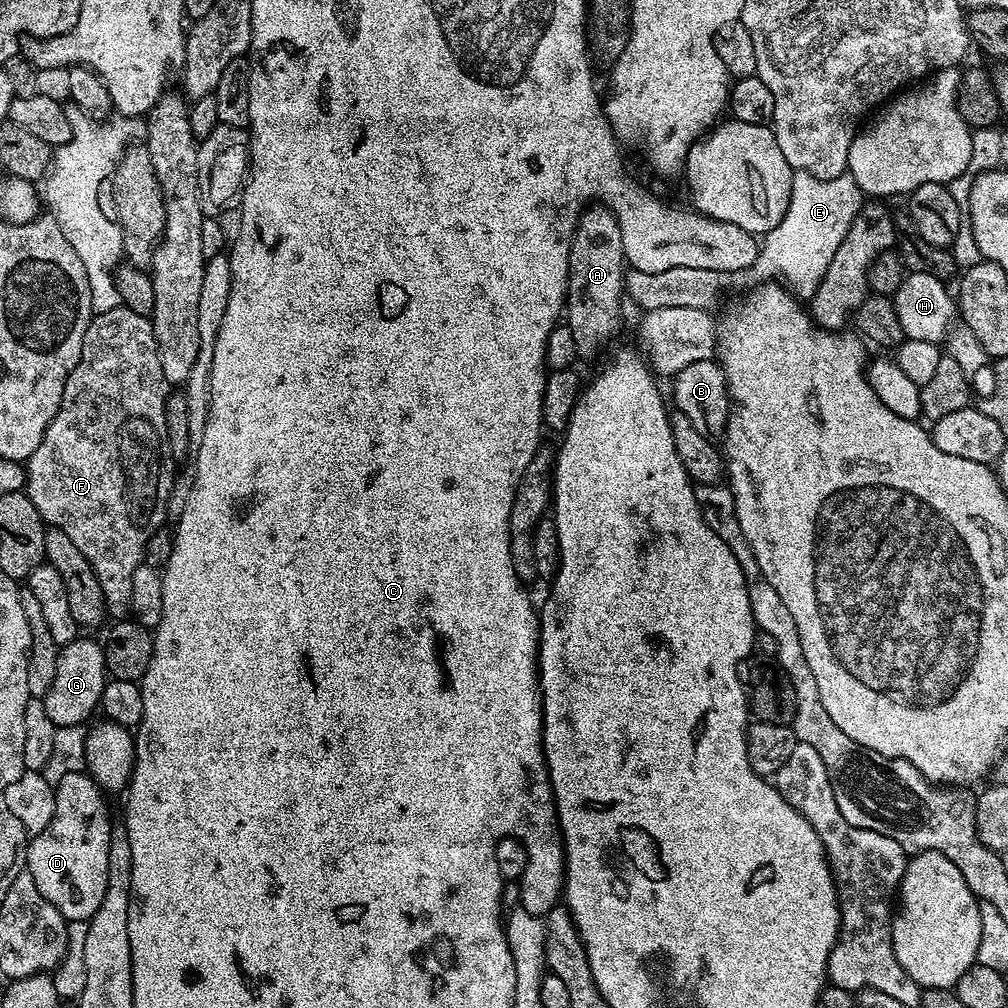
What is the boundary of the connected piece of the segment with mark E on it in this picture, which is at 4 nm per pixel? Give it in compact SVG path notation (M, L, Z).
M793 171L790 206L786 210L782 222L778 222L778 226L774 226L774 230L763 233L760 256L755 262L756 272L752 272L752 276L760 276L765 282L771 278L779 278L787 285L793 296L804 302L811 301L826 274L826 266L830 266L830 262L834 258L834 250L838 250L838 246L842 246L842 238L846 238L850 226L860 215L861 207L862 193L858 182L854 182L852 176L845 174L838 178L823 180L816 178L814 174Z

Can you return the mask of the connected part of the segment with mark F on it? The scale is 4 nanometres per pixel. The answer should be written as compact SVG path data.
M123 306L95 313L92 321L88 324L86 338L82 338L82 354L78 358L78 366L74 366L74 370L66 378L66 386L62 390L62 402L58 406L58 414L54 414L38 450L34 450L34 454L26 462L26 491L29 498L34 502L34 506L38 506L38 514L43 518L45 525L60 528L62 534L66 534L66 538L70 538L70 542L74 542L74 546L78 546L82 558L86 558L86 562L90 562L90 566L98 578L98 586L102 586L105 613L113 621L125 619L131 613L130 593L134 583L134 570L138 570L138 566L144 563L147 544L152 536L158 530L163 529L164 520L169 519L168 498L178 475L177 457L173 456L168 446L166 402L169 395L170 385L164 381L162 362L158 354L151 319L142 314L136 314L133 310Z

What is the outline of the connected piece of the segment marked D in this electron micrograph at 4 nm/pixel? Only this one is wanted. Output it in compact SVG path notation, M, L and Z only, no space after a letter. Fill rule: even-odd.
M87 771L66 774L66 778L55 785L55 790L54 818L42 834L31 837L26 870L34 878L38 890L42 890L42 898L59 908L65 920L88 921L94 910L102 906L102 894L106 894L114 820L108 817L104 789L92 781Z

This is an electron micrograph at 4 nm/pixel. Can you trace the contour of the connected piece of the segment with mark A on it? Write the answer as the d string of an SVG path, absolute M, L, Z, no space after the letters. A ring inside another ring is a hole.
M596 202L585 207L576 223L576 233L570 242L568 255L568 294L566 297L566 327L574 334L577 353L581 357L592 356L600 344L612 340L620 328L620 298L625 295L624 231L618 226L616 215L605 204Z

